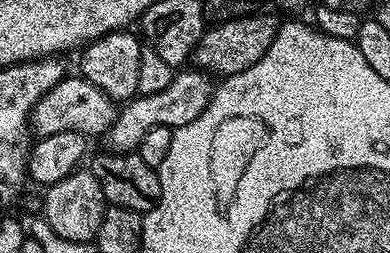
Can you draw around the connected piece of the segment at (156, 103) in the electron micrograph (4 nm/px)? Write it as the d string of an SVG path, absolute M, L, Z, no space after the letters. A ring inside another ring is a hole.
M198 69L176 70L173 81L169 81L166 89L161 93L149 93L148 95L136 94L135 98L126 104L127 107L115 116L115 123L105 136L106 150L111 153L135 153L138 152L141 140L149 129L158 127L170 127L178 129L181 125L189 125L189 121L196 119L211 103L213 94L212 76L206 71Z

